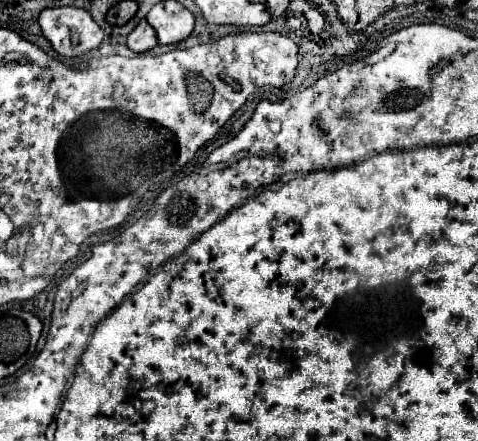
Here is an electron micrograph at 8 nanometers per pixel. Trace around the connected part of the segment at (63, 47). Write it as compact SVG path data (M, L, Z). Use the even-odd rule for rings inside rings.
M73 5L43 9L39 25L53 49L65 57L83 55L103 41L103 29L95 23L91 13Z

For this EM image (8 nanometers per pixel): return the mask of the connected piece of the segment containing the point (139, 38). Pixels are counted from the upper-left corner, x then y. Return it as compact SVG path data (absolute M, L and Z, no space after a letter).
M143 19L139 25L127 35L127 47L135 53L145 53L157 45L157 35L155 29Z

